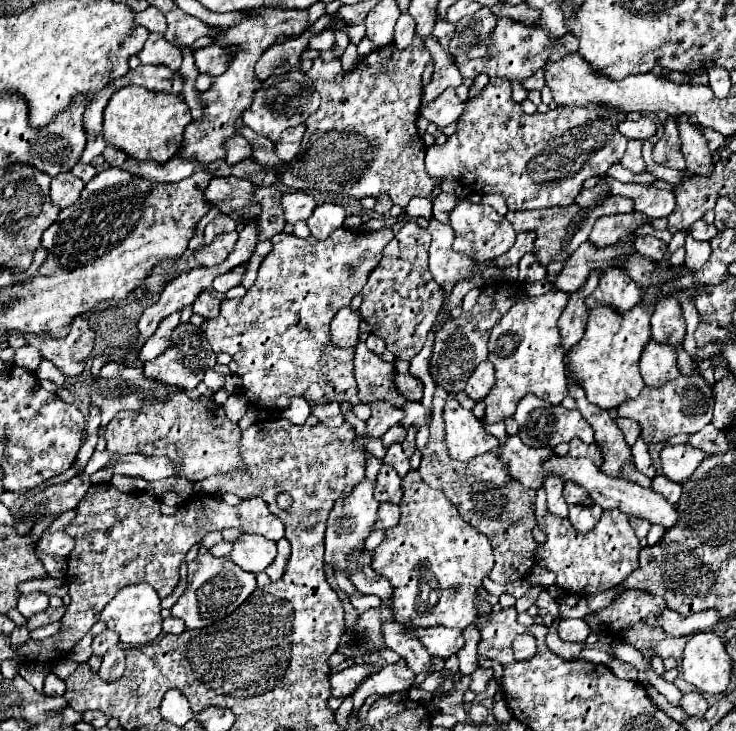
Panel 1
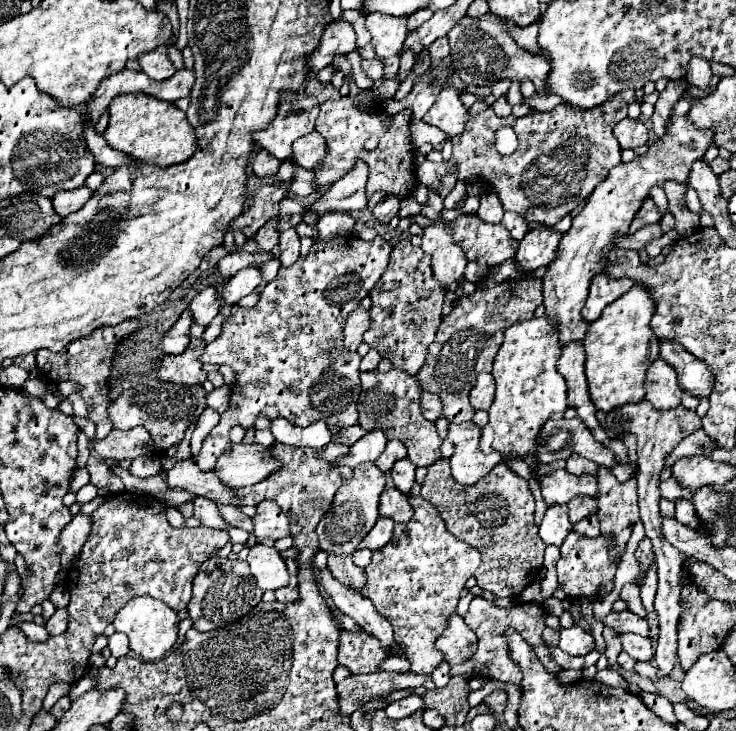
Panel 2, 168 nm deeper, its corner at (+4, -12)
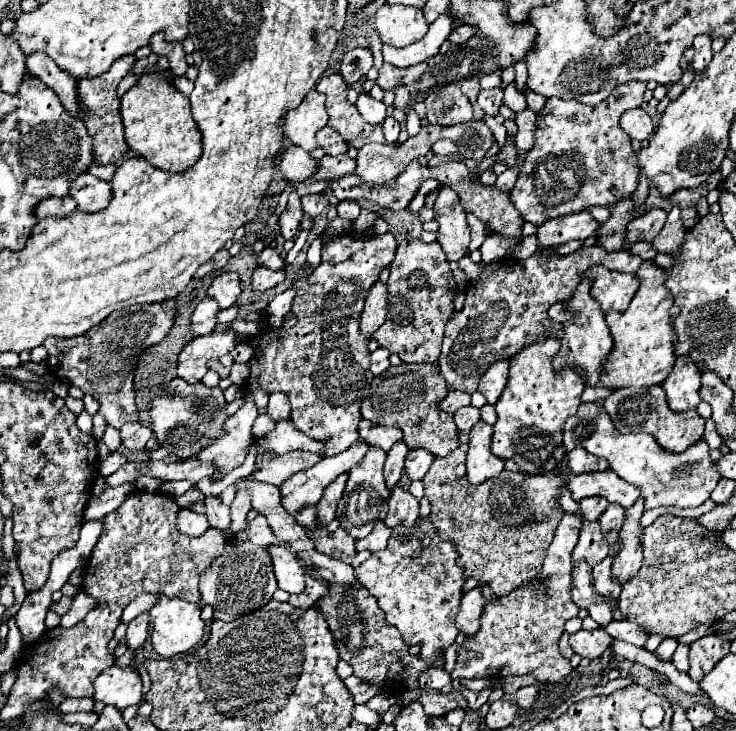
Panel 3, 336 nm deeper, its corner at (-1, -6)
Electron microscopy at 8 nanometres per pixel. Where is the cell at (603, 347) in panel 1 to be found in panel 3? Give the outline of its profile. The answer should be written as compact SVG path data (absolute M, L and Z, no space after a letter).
M646 260L636 270L636 278L640 280L640 288L634 300L630 302L628 310L606 312L606 324L614 338L614 350L608 362L604 364L604 374L600 378L600 384L612 390L662 384L664 378L668 378L668 374L672 372L672 366L676 362L674 318L678 314L678 308L674 306L672 292L664 286L668 278L666 270L662 270L654 260Z

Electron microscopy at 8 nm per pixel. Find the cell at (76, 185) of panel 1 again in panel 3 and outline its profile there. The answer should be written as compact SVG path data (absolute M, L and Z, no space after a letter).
M80 174L70 186L70 196L78 202L78 210L98 212L112 200L112 182L104 182L92 174Z

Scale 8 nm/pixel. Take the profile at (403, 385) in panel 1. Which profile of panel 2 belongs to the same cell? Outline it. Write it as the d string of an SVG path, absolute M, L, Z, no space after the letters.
M423 392L421 396L421 412L427 420L437 420L441 414L443 414L443 406L441 406L441 400L435 396L435 394L429 394L429 392Z

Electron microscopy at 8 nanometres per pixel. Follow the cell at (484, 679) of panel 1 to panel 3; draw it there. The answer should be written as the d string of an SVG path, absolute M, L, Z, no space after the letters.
M526 686L526 688L520 688L516 692L516 704L524 710L530 710L534 708L534 704L538 702L538 694L540 694L540 688L536 686Z

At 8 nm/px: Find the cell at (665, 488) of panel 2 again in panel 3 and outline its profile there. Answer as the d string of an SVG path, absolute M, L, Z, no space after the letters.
M594 402L582 404L578 412L568 418L564 426L564 446L568 452L580 446L590 454L608 460L610 468L620 478L642 488L646 508L700 506L710 498L712 490L720 482L716 462L710 458L710 448L704 440L696 442L682 454L672 454L670 450L664 450L660 444L656 444L656 438L650 434L620 434L608 418L608 412Z

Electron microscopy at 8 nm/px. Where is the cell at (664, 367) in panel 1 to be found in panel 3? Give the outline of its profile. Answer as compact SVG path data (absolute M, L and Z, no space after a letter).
M684 356L676 360L674 370L662 382L662 388L666 390L666 396L668 396L668 406L674 412L696 410L700 404L700 396L698 396L700 386L702 386L700 370L692 364L690 358L684 358Z

